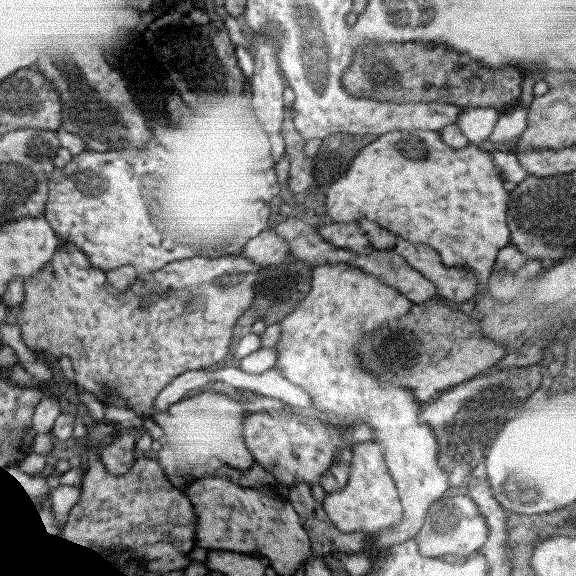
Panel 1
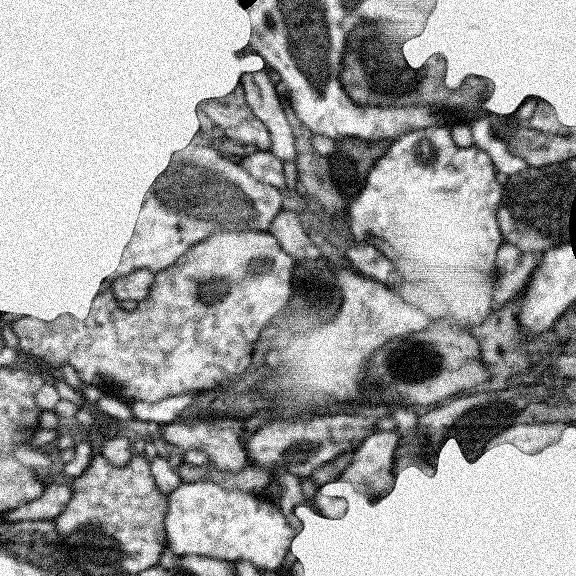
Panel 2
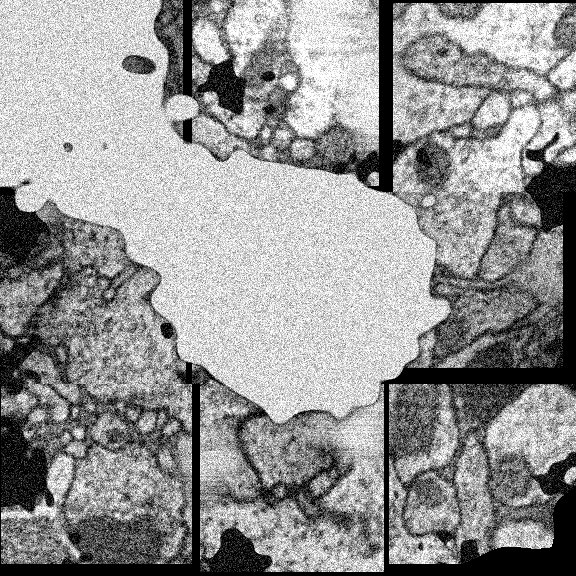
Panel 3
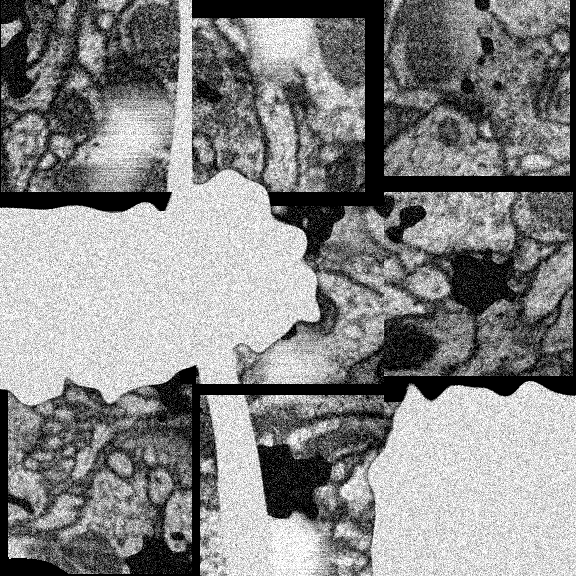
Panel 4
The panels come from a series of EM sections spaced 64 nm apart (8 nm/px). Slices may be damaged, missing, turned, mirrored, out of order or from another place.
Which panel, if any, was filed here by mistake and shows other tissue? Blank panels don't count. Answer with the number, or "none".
none

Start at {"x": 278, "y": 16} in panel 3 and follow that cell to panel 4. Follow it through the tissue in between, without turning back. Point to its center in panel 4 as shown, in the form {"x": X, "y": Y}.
{"x": 281, "y": 174}

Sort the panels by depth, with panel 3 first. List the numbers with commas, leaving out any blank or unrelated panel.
3, 1, 2, 4

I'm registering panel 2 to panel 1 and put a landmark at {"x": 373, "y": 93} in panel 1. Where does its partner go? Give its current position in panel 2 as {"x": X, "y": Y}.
{"x": 381, "y": 90}

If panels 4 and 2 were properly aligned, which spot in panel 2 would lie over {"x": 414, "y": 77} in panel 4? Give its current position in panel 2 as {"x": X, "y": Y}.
{"x": 372, "y": 102}

